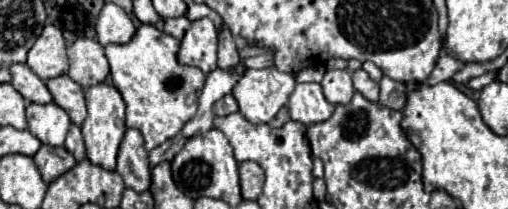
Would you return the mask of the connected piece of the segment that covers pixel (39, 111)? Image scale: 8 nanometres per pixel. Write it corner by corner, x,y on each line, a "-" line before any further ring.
54,102
26,106
28,130
46,146
62,146
70,128
68,114

